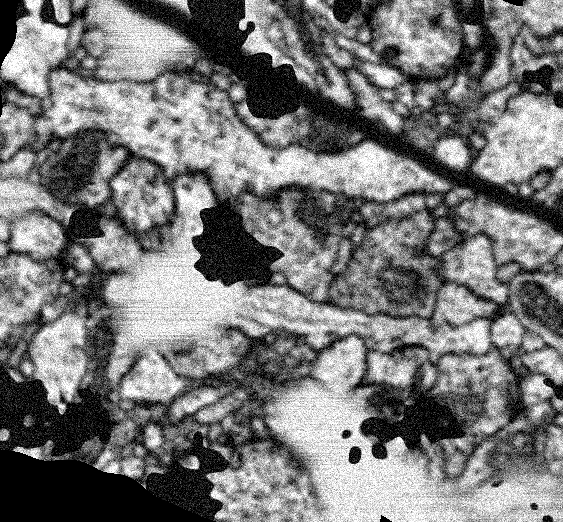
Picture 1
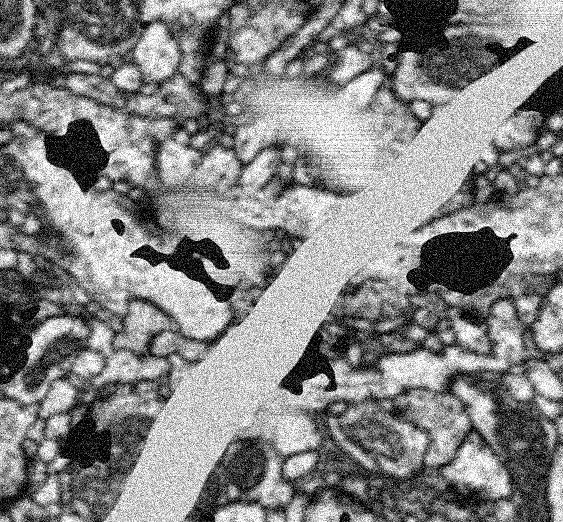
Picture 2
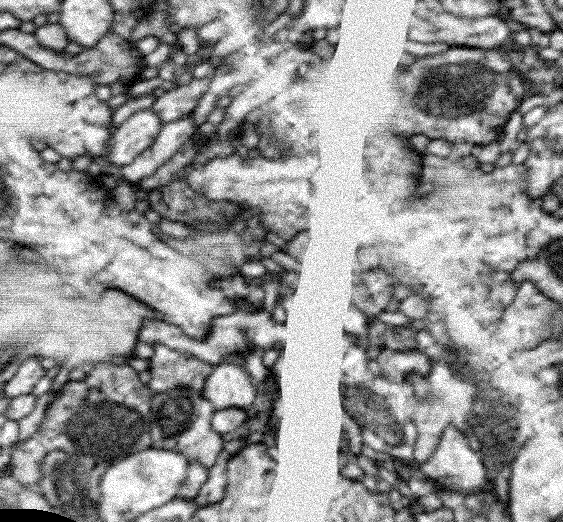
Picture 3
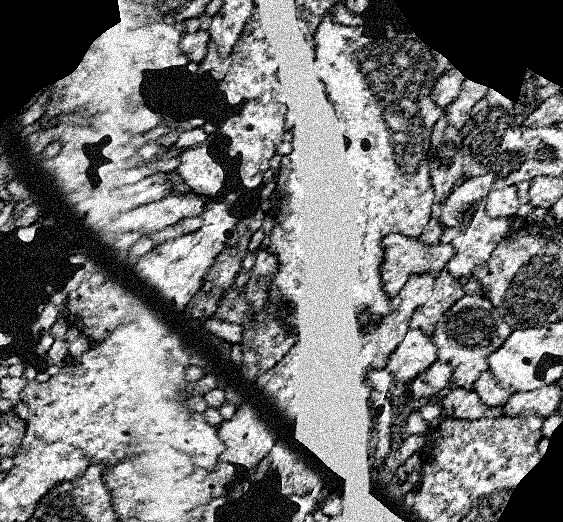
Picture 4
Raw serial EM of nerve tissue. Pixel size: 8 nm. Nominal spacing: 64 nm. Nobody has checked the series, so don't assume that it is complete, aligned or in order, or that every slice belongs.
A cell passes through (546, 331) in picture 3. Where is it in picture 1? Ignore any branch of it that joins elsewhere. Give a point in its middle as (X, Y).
(141, 193)

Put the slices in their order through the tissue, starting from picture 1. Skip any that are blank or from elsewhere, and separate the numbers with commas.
1, 4, 2, 3

